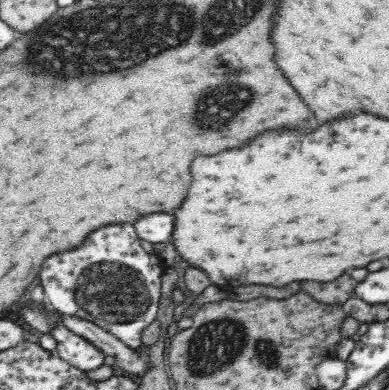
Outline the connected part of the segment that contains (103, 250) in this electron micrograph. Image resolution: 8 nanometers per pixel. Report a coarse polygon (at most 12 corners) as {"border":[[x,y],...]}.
{"border":[[132,224],[48,257],[40,283],[62,315],[137,350],[163,267]]}

